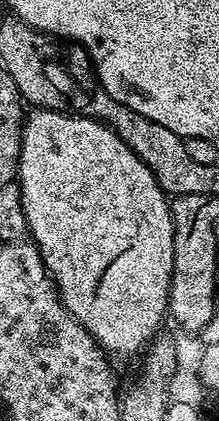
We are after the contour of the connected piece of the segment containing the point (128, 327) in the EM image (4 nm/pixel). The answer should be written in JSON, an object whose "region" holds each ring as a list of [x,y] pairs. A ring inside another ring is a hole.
{"region":[[[33,108],[24,118],[24,130],[22,131],[22,151],[20,152],[20,171],[18,184],[22,195],[22,209],[26,215],[28,232],[31,240],[44,259],[44,266],[52,281],[60,293],[60,301],[70,311],[70,315],[85,334],[88,333],[108,353],[116,357],[132,357],[143,354],[154,338],[161,331],[160,324],[164,317],[169,316],[168,296],[170,295],[170,283],[174,271],[174,223],[172,222],[172,206],[169,194],[154,179],[150,167],[122,143],[122,139],[116,132],[103,121],[95,121],[93,117],[77,115],[75,113],[59,113],[49,109]]]}

